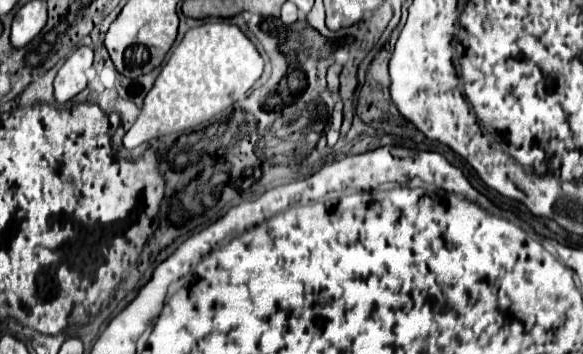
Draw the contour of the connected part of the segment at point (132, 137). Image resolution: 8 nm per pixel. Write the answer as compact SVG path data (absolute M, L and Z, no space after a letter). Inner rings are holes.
M207 22L191 28L181 44L173 50L169 62L159 72L153 88L145 96L145 104L137 122L123 138L125 148L165 134L181 132L211 120L239 100L263 74L263 58L253 42L231 22Z

